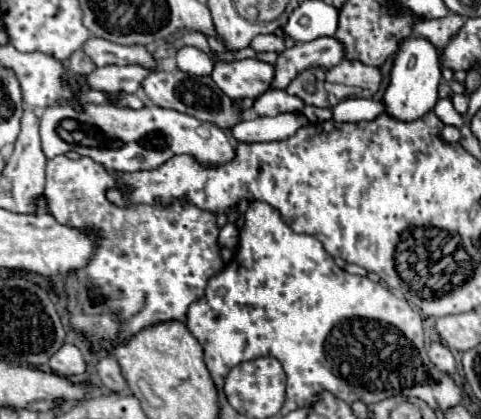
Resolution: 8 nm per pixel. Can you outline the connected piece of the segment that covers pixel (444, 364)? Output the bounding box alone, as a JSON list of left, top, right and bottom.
[430,342,456,376]

